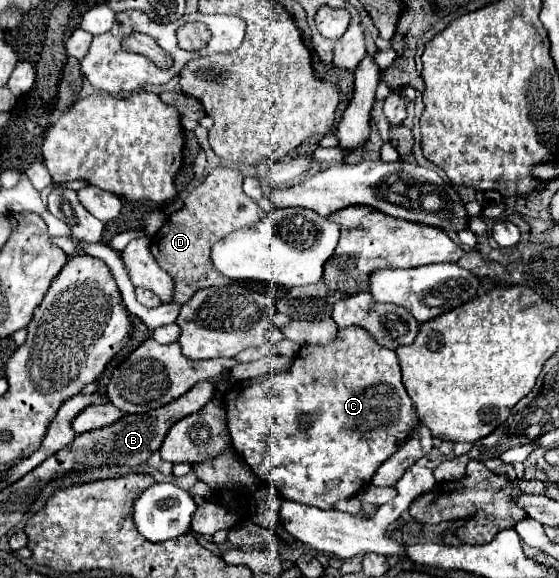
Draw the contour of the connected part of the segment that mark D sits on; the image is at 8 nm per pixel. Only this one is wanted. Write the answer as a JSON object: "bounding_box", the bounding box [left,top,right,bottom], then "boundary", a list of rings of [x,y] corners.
{"bounding_box":[150,168,264,304],"boundary":[[[214,168],[200,186],[196,186],[190,196],[184,200],[184,208],[174,212],[164,226],[158,230],[156,236],[150,240],[150,252],[160,264],[174,278],[174,302],[184,304],[196,290],[208,286],[222,286],[228,284],[230,278],[222,278],[210,266],[210,248],[226,234],[256,224],[264,210],[252,198],[248,198],[242,190],[244,174],[234,168]]]}

